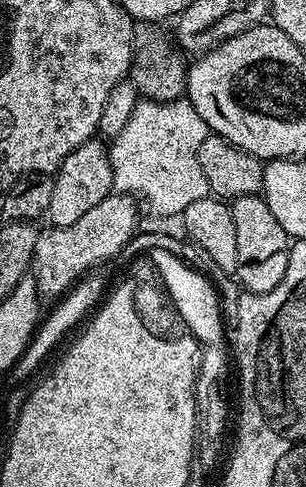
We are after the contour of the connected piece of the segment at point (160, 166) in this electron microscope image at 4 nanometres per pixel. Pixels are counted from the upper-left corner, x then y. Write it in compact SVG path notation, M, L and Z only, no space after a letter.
M188 98L165 103L138 100L123 133L117 135L109 147L114 188L120 194L145 199L161 215L184 214L188 205L206 199L210 194L198 157L199 146L208 134L209 127Z

